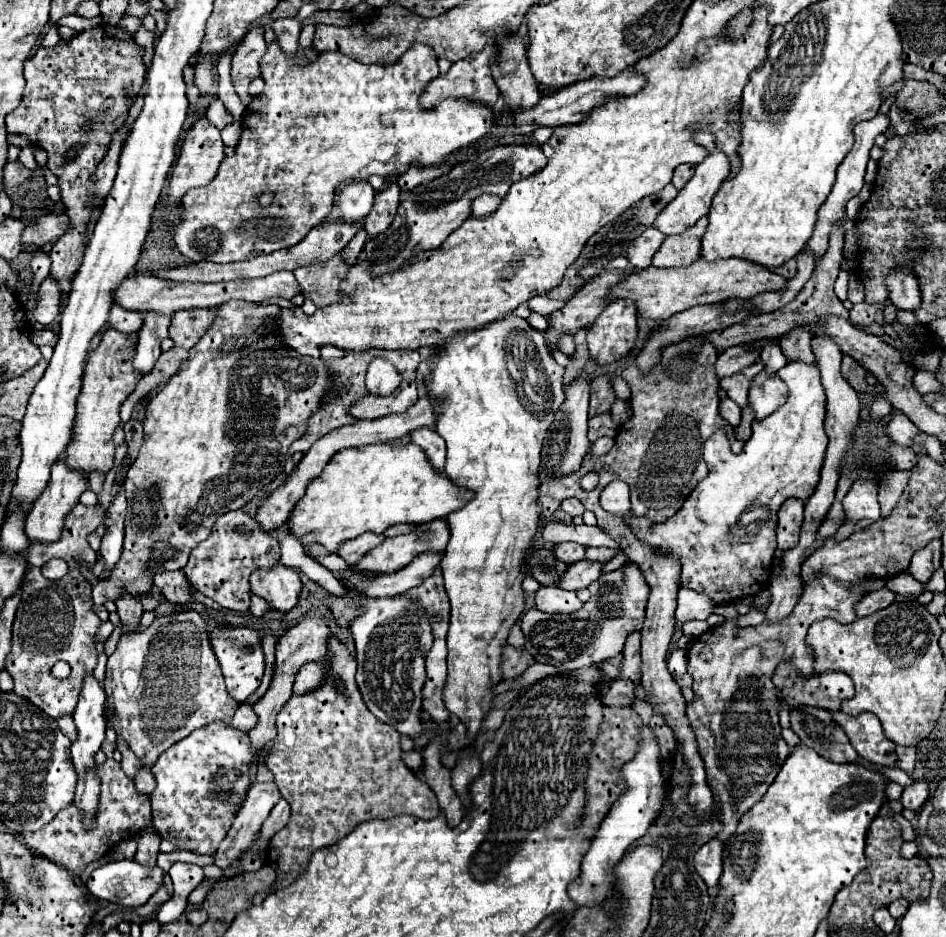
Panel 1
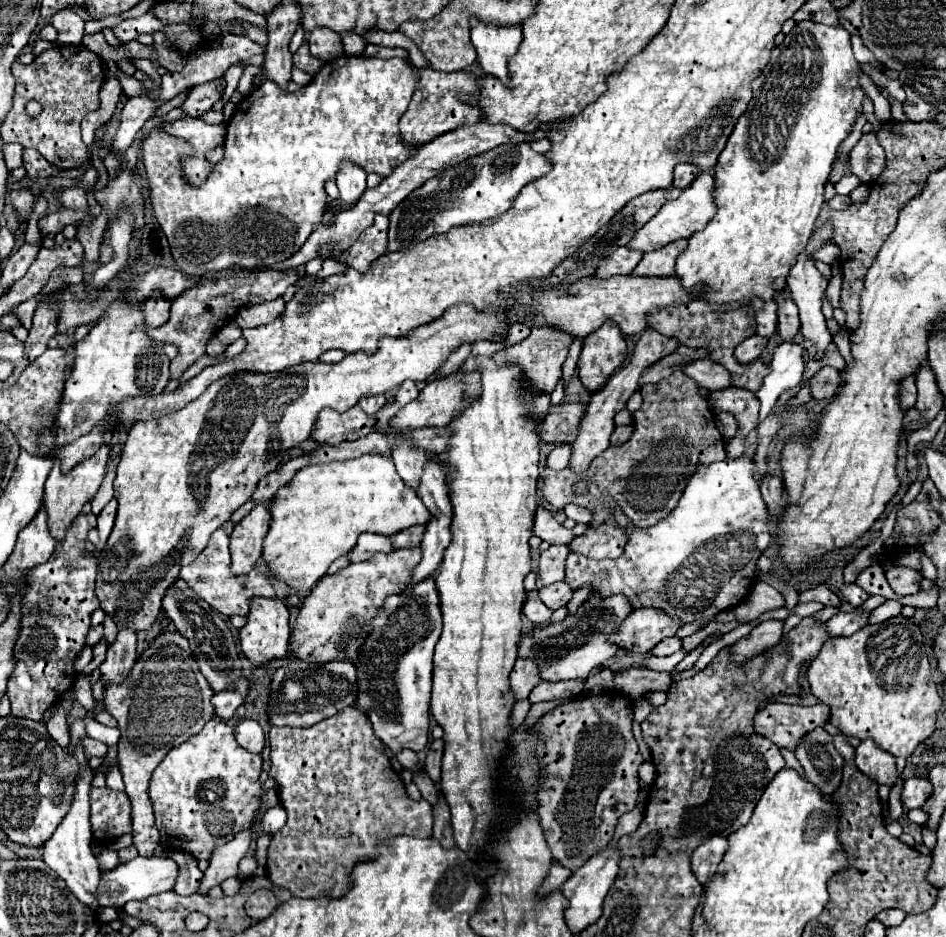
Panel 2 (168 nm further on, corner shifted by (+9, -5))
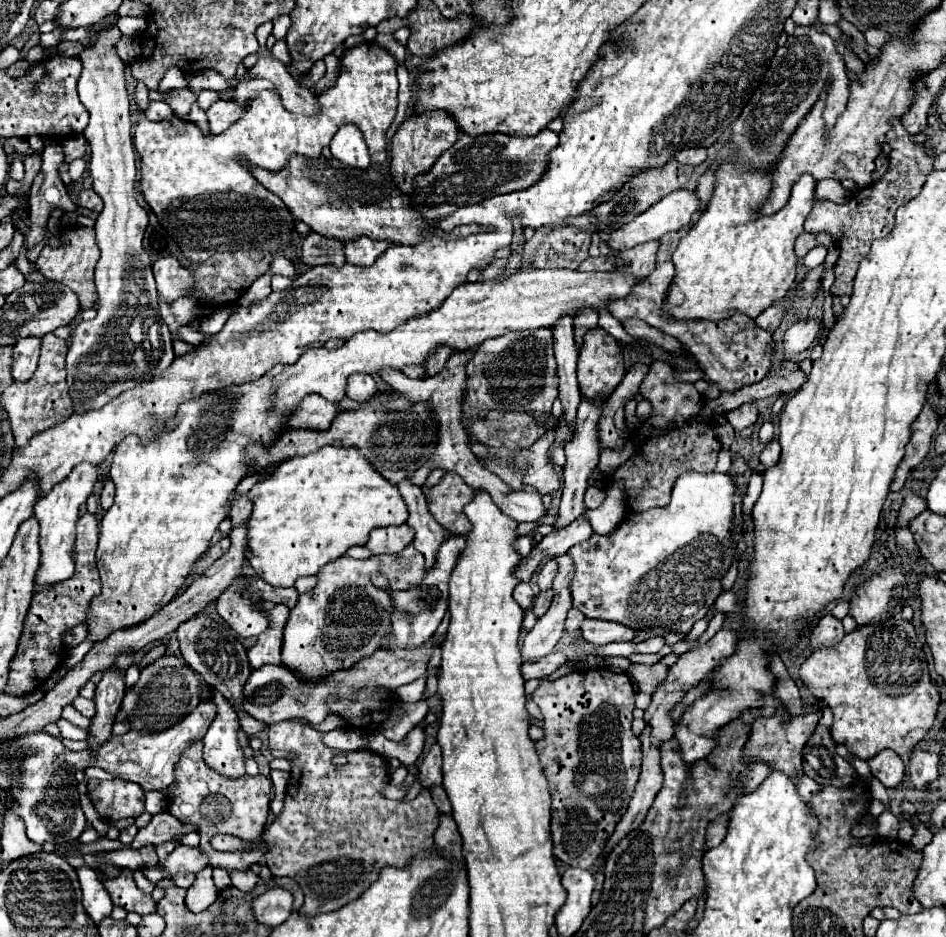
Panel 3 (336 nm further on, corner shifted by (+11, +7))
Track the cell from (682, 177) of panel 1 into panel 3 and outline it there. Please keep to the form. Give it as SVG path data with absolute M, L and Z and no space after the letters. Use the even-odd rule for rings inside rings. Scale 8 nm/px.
M693 147L693 149L683 149L675 155L675 159L679 163L685 163L685 165L701 165L705 159L707 159L707 149L703 147Z

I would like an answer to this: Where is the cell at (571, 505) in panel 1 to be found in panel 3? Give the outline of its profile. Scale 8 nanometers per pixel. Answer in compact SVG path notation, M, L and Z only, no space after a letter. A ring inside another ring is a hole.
M589 487L587 493L585 493L585 505L587 505L587 509L597 509L603 503L605 497L607 497L607 491L603 491L599 487Z

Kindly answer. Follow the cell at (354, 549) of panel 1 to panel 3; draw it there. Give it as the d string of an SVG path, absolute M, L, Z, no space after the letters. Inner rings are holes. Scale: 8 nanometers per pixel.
M405 523L399 527L381 527L371 531L367 547L371 549L373 555L381 555L381 553L399 553L411 543L413 543L413 529Z

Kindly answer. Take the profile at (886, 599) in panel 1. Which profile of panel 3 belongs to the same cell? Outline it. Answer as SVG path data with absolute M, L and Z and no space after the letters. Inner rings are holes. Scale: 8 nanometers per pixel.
M827 613L825 617L821 617L821 621L817 623L817 627L811 631L809 637L809 647L813 651L821 649L821 647L833 647L837 641L843 639L843 625L839 619L835 619L831 613Z

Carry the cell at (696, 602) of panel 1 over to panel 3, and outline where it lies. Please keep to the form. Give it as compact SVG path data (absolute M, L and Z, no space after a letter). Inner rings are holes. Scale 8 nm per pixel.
M585 619L581 623L581 637L593 645L607 645L613 641L631 641L635 637L635 631L613 621Z

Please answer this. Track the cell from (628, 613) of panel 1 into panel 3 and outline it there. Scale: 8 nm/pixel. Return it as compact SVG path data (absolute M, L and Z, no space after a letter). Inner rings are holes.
M551 653L551 655L545 655L545 657L537 659L537 661L523 663L521 665L521 675L523 675L525 681L529 681L529 679L543 679L543 677L549 677L565 661L567 661L565 653Z

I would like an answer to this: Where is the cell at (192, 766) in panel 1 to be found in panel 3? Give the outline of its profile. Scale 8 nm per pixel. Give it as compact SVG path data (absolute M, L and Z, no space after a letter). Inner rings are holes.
M195 741L183 755L181 761L177 763L177 773L175 773L175 783L167 789L175 795L173 803L169 805L169 813L177 817L183 823L195 823L199 825L199 835L201 835L201 849L207 853L211 867L223 867L229 873L233 871L249 871L251 865L261 863L265 855L265 845L255 845L261 841L261 835L265 831L267 823L267 813L269 813L269 793L271 793L271 781L263 775L257 777L239 777L239 779L227 779L215 771L211 771L203 763L203 741ZM225 833L239 837L253 847L249 851L215 851L211 847L211 837Z

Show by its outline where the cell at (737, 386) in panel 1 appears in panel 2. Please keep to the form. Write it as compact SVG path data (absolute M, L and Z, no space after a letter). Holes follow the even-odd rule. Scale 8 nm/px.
M699 359L695 363L689 363L683 367L683 371L699 385L709 391L721 391L731 385L731 373L719 363L711 363L709 359Z

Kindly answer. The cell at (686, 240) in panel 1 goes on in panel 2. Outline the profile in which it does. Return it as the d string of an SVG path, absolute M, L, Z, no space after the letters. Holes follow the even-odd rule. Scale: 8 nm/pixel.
M679 239L669 243L663 249L655 249L643 255L639 265L633 269L633 275L645 275L645 277L665 277L675 273L675 259L679 253L683 253L687 247L687 239Z

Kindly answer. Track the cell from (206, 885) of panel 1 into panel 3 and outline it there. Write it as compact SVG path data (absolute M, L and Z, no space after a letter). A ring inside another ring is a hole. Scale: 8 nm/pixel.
M219 867L214 868L212 877L216 887L219 890L223 890L231 886L231 880L229 874L223 868L219 868Z

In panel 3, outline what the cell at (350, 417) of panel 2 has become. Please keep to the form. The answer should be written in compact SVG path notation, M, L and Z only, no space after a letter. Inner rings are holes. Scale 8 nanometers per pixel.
M307 395L297 411L293 411L293 415L289 415L289 419L285 421L287 427L293 429L329 429L331 421L337 415L337 405L323 399L321 395Z

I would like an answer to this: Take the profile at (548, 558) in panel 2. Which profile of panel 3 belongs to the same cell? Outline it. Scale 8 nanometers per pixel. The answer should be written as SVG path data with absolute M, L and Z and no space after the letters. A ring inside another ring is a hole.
M549 559L549 561L541 567L541 571L539 571L539 575L537 575L537 585L539 585L539 589L541 589L541 591L551 589L551 583L553 583L555 575L557 575L557 561L555 561L555 559Z

